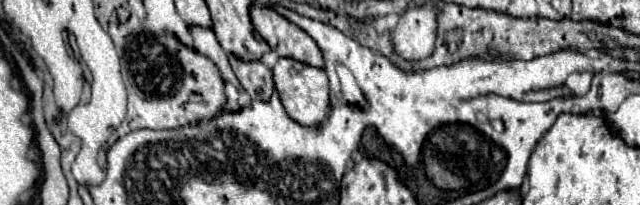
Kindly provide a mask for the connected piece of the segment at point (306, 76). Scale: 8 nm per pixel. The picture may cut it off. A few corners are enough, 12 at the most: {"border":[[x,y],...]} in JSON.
{"border":[[279,57],[273,81],[291,119],[319,125],[331,101],[323,69]]}

